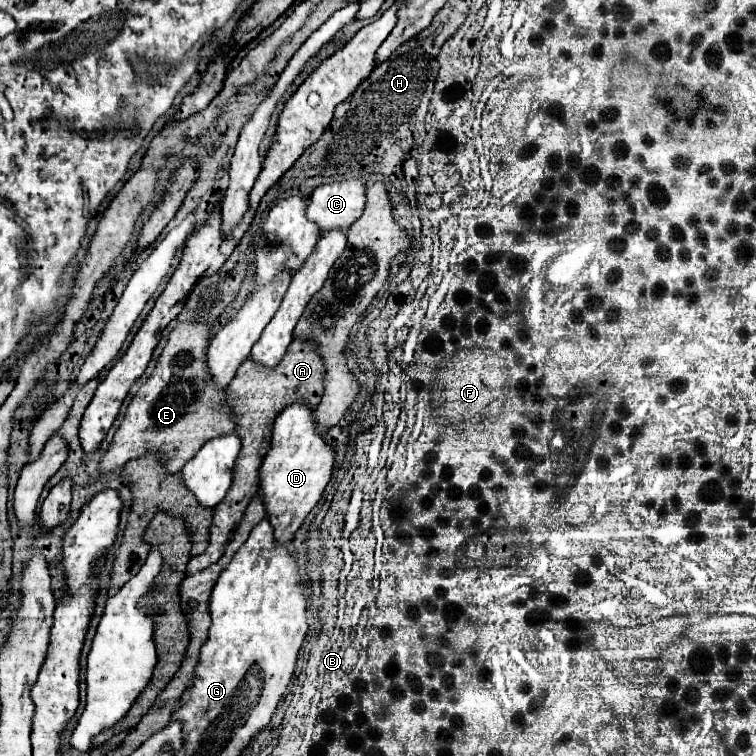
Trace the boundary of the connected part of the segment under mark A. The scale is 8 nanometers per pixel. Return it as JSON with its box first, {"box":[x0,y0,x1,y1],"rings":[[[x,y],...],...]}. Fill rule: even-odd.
{"box":[188,339,326,573],"rings":[[[294,339],[286,355],[276,367],[264,367],[256,363],[252,357],[248,357],[238,367],[238,373],[230,381],[226,395],[228,395],[228,403],[234,407],[234,417],[238,423],[236,433],[242,439],[242,451],[240,451],[240,457],[236,459],[232,489],[228,489],[228,497],[224,497],[224,501],[220,501],[220,505],[216,505],[214,509],[214,521],[210,525],[210,545],[202,555],[190,557],[188,573],[196,573],[198,569],[208,567],[222,557],[226,545],[234,535],[234,529],[242,521],[242,515],[250,499],[260,489],[260,465],[270,449],[272,425],[276,415],[286,405],[300,401],[300,397],[306,397],[306,401],[312,407],[316,407],[324,393],[324,375],[326,375],[326,363],[322,355],[316,351],[316,347],[310,341],[304,341],[304,339]]]}

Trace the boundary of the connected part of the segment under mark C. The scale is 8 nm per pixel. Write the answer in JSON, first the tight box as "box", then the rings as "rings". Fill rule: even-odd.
{"box":[308,179,366,231],"rings":[[[344,179],[320,185],[308,199],[308,219],[320,225],[320,231],[350,227],[366,205],[366,185],[360,179]]]}

